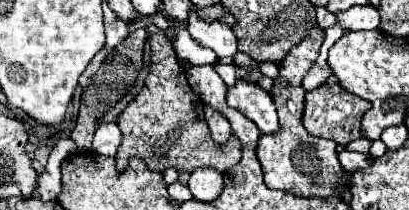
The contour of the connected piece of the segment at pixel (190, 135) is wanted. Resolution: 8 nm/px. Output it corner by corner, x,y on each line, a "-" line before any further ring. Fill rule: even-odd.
163,32
149,34
149,46
151,66
149,76
145,80
145,88
117,116
117,124
123,134
123,140
115,156
117,168
123,170
131,156
139,156
147,162
151,170
161,172
171,166
177,166
179,172
193,172
201,166
213,166
219,172
227,172
241,160
241,142
233,134
225,144
217,144
211,138
209,126
205,124
201,112
201,98
195,96
195,92
191,92
185,70
179,66
177,56
171,48
171,40

